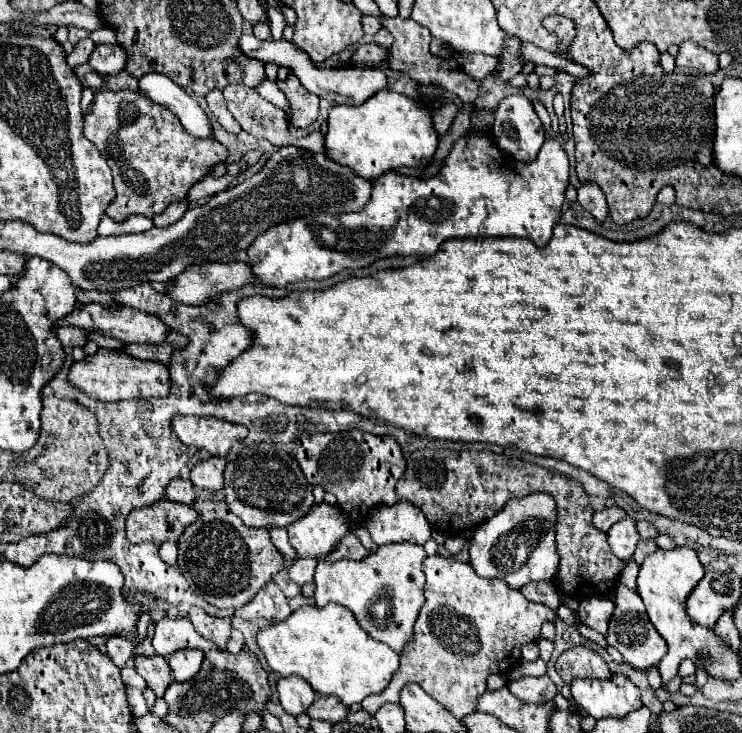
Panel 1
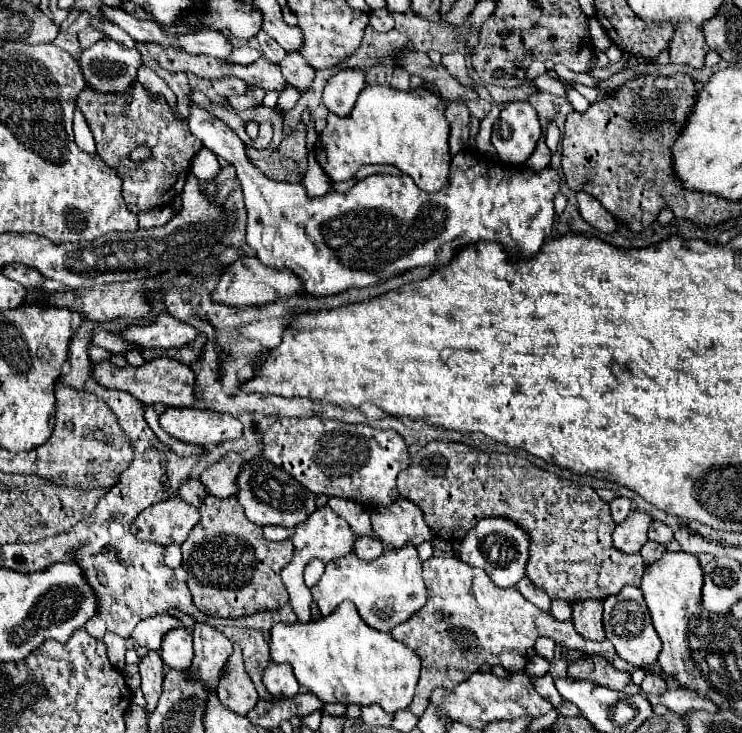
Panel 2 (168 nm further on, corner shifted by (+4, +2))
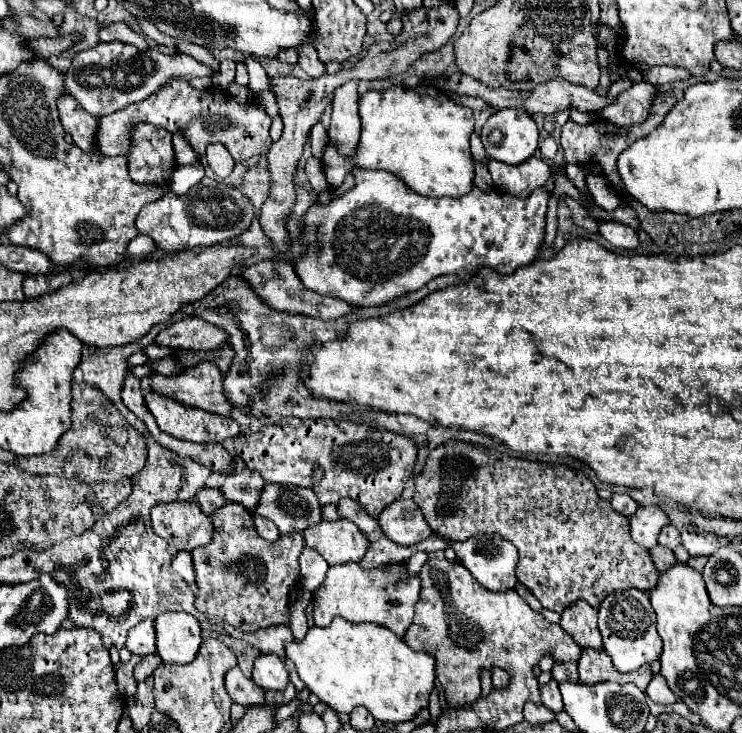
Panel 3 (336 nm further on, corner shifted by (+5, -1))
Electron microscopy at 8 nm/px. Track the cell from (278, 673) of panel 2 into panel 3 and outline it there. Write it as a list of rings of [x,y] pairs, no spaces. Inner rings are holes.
[[[259,655],[253,665],[251,679],[265,691],[279,691],[289,683],[287,669],[277,655]]]

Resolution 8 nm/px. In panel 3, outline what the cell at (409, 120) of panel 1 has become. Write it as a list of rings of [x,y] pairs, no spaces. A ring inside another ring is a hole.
[[[421,83],[417,87],[393,85],[387,91],[367,91],[359,99],[359,117],[361,117],[361,141],[357,153],[351,159],[345,159],[329,143],[323,155],[323,169],[327,175],[329,187],[341,187],[343,179],[355,165],[363,169],[381,169],[395,173],[413,193],[423,197],[463,197],[471,191],[475,179],[475,163],[471,157],[469,137],[473,133],[473,111],[457,105],[441,89]]]

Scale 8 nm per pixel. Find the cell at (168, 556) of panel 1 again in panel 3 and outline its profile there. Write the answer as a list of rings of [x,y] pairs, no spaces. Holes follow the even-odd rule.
[[[179,551],[179,553],[173,557],[173,571],[175,571],[177,575],[181,575],[189,585],[195,585],[195,569],[193,569],[191,553]]]

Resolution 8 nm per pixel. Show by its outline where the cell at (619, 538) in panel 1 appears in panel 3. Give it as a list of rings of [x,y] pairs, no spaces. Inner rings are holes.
[[[659,505],[639,507],[629,521],[631,521],[633,541],[645,549],[653,549],[657,545],[661,529],[669,523],[665,511]]]

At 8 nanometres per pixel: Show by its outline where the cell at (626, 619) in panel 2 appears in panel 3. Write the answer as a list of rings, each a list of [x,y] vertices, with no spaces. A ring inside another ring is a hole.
[[[641,589],[615,591],[607,595],[599,607],[599,631],[603,637],[603,649],[611,657],[613,665],[621,673],[629,673],[659,659],[663,651],[663,641],[657,633],[657,619],[651,607],[649,595]]]

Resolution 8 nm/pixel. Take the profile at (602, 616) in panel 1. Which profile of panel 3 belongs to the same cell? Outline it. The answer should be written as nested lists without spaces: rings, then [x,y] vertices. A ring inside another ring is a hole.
[[[577,601],[567,607],[561,615],[559,625],[579,643],[579,647],[601,649],[601,635],[597,629],[597,611],[585,603]]]

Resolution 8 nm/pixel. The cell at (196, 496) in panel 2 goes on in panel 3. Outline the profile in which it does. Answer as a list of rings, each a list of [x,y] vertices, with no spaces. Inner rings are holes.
[[[203,487],[197,493],[197,501],[207,515],[211,515],[219,507],[223,507],[223,503],[227,503],[227,499],[223,499],[223,493],[219,489],[209,489],[209,487]]]

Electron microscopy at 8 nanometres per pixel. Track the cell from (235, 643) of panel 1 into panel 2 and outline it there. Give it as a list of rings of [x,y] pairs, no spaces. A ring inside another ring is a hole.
[[[234,648],[232,656],[228,658],[228,662],[224,666],[224,674],[222,674],[220,686],[218,686],[218,700],[220,700],[220,704],[224,704],[224,708],[228,708],[240,716],[246,716],[246,712],[252,710],[254,704],[258,702],[254,684],[252,684],[250,676],[244,672],[240,648]]]

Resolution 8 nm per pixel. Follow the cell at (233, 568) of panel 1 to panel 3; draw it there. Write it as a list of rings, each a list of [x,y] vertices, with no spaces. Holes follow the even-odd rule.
[[[227,503],[225,507],[217,509],[211,515],[211,521],[215,525],[215,537],[209,545],[197,547],[191,551],[195,573],[197,573],[197,599],[195,607],[207,615],[207,617],[219,617],[227,621],[229,625],[243,629],[247,633],[255,633],[259,629],[281,625],[289,621],[289,597],[299,587],[299,555],[303,551],[303,535],[291,533],[285,537],[279,537],[275,543],[267,543],[261,539],[253,527],[253,513],[249,513],[239,503]]]

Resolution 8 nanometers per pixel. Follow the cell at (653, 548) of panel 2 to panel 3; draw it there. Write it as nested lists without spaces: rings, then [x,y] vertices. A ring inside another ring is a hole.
[[[655,545],[655,547],[651,549],[651,557],[653,557],[655,567],[657,567],[661,573],[665,573],[669,567],[673,567],[673,563],[677,563],[673,551],[671,551],[671,549],[665,549],[665,547],[661,547],[661,545]]]

